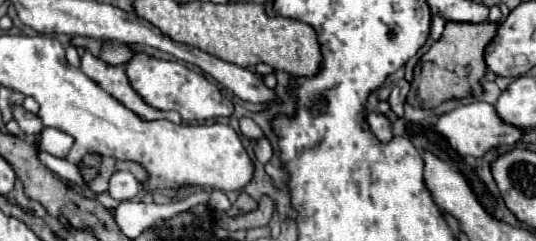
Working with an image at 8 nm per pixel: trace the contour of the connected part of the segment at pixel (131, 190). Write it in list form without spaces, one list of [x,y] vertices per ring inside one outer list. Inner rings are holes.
[[[114,172],[108,192],[114,200],[132,200],[140,192],[140,184],[130,172]]]

